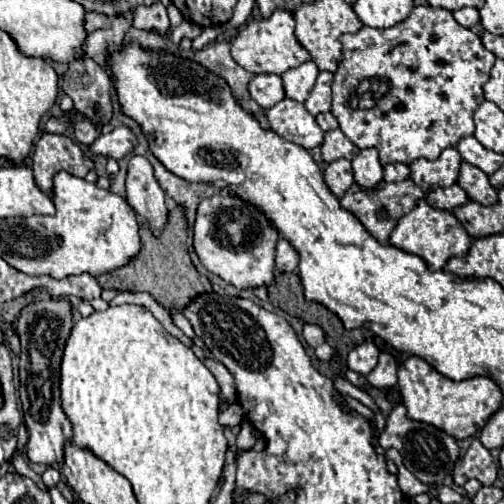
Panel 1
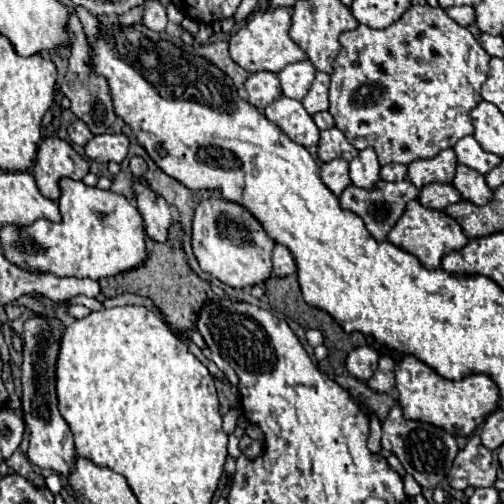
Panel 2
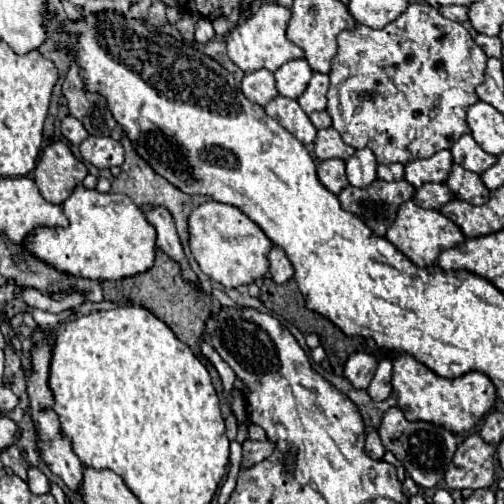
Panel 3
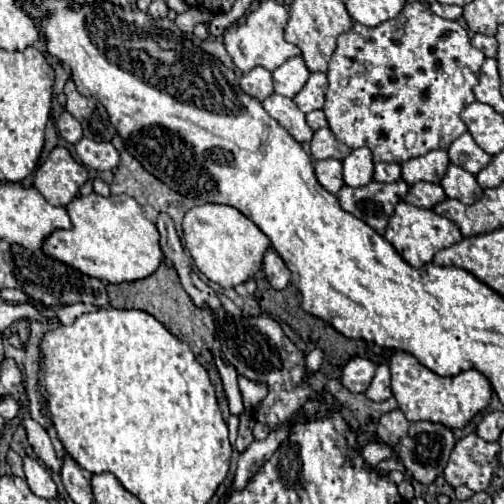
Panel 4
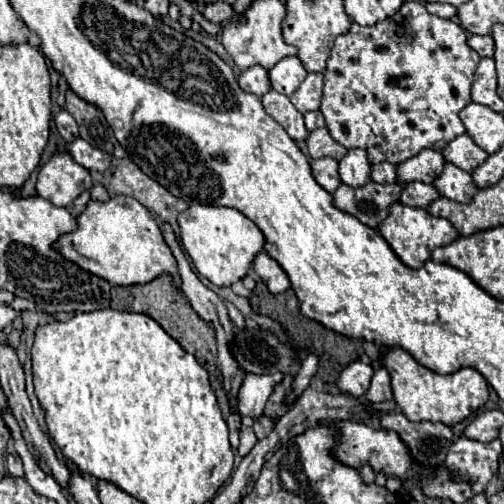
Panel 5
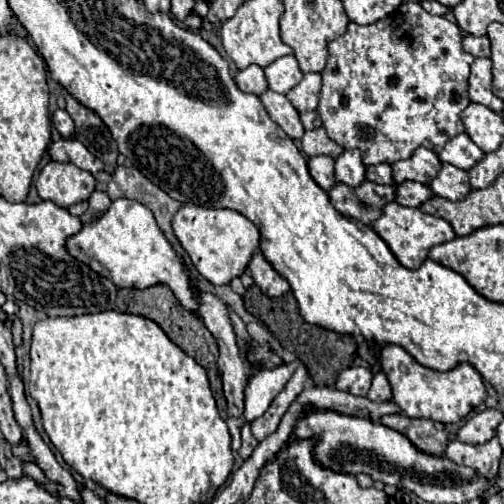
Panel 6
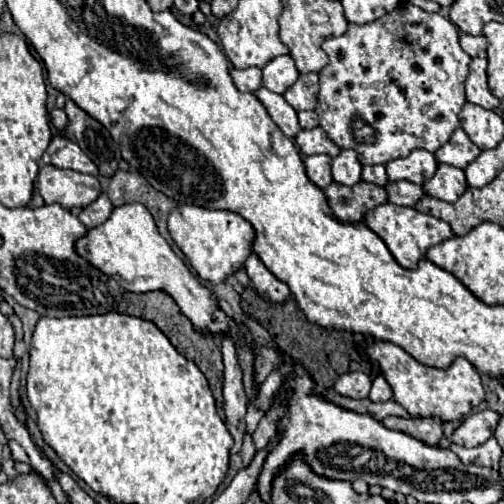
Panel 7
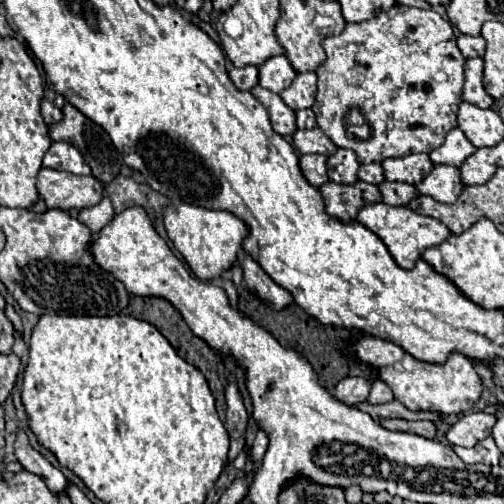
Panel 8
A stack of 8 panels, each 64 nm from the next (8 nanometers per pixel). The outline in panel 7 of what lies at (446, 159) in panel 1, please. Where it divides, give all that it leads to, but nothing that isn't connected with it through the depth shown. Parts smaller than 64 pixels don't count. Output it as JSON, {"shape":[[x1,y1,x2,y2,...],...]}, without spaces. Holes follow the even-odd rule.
{"shape":[[414,150,410,156,390,160,386,164,388,180,408,180,414,184,424,184,426,180,430,180,436,168,438,168,438,162,426,150]]}

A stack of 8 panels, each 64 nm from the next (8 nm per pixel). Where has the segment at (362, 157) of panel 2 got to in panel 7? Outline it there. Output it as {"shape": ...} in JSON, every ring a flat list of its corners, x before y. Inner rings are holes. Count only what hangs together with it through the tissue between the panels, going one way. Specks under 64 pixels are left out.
{"shape":[[342,150,332,158,332,178,338,184,354,186,360,182,362,164,358,162,358,154,354,150]]}

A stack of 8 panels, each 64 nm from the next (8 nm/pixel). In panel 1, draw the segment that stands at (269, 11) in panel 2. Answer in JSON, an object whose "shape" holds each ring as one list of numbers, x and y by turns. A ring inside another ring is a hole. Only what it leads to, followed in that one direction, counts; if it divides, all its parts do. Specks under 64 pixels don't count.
{"shape":[[274,10,270,18,252,18,242,26,232,40,232,58,252,74,282,74,284,70,310,60,310,54,294,36,292,14,288,10]]}

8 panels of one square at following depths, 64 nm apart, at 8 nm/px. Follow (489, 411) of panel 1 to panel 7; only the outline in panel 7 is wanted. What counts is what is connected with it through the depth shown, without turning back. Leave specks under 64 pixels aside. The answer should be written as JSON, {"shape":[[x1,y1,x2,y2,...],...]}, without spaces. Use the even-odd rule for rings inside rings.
{"shape":[[382,340,368,344,366,356,380,364,382,376,392,386,394,400,402,404,412,416,438,416,442,420,458,420,484,400,484,386,478,370,466,358,456,358,444,370,432,368,414,360,400,346]]}

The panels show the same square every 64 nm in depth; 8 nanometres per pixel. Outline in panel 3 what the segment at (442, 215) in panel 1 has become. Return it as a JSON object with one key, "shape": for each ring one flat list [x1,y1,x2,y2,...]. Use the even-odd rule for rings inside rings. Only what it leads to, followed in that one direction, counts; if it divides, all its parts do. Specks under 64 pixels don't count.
{"shape":[[412,200,404,202,398,210,398,216,394,220,394,224,388,228,386,238,404,254,408,256,416,266,432,266,436,264,436,258,442,250,454,248,458,244,462,244,466,238,460,232,460,228,448,220,446,216,442,216,438,210,424,210,420,206,416,206]]}

